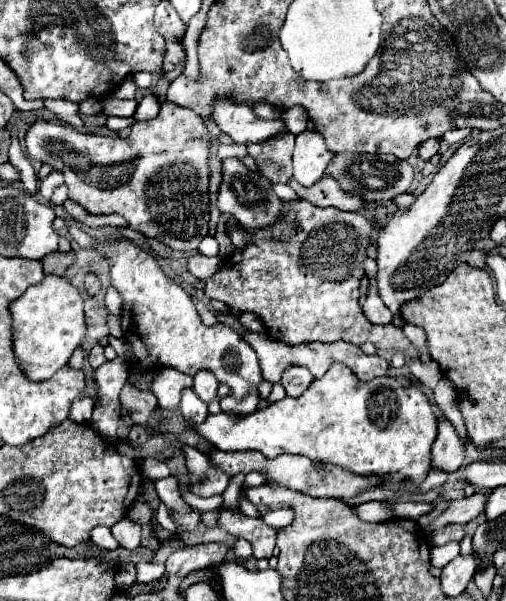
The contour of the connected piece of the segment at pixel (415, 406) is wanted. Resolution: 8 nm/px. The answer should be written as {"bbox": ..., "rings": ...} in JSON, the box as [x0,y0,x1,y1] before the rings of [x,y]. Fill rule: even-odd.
{"bbox":[194,365,438,491],"rings":[[[332,365],[328,373],[322,379],[316,379],[298,399],[286,397],[278,403],[256,409],[244,419],[234,419],[234,415],[226,413],[208,415],[208,419],[202,425],[196,425],[194,431],[220,451],[258,451],[268,459],[276,459],[284,453],[298,453],[306,455],[314,463],[332,463],[356,475],[376,475],[384,487],[398,491],[408,481],[418,487],[428,475],[430,449],[438,435],[438,423],[428,399],[416,385],[392,389],[390,377],[360,383],[348,367]]]}

